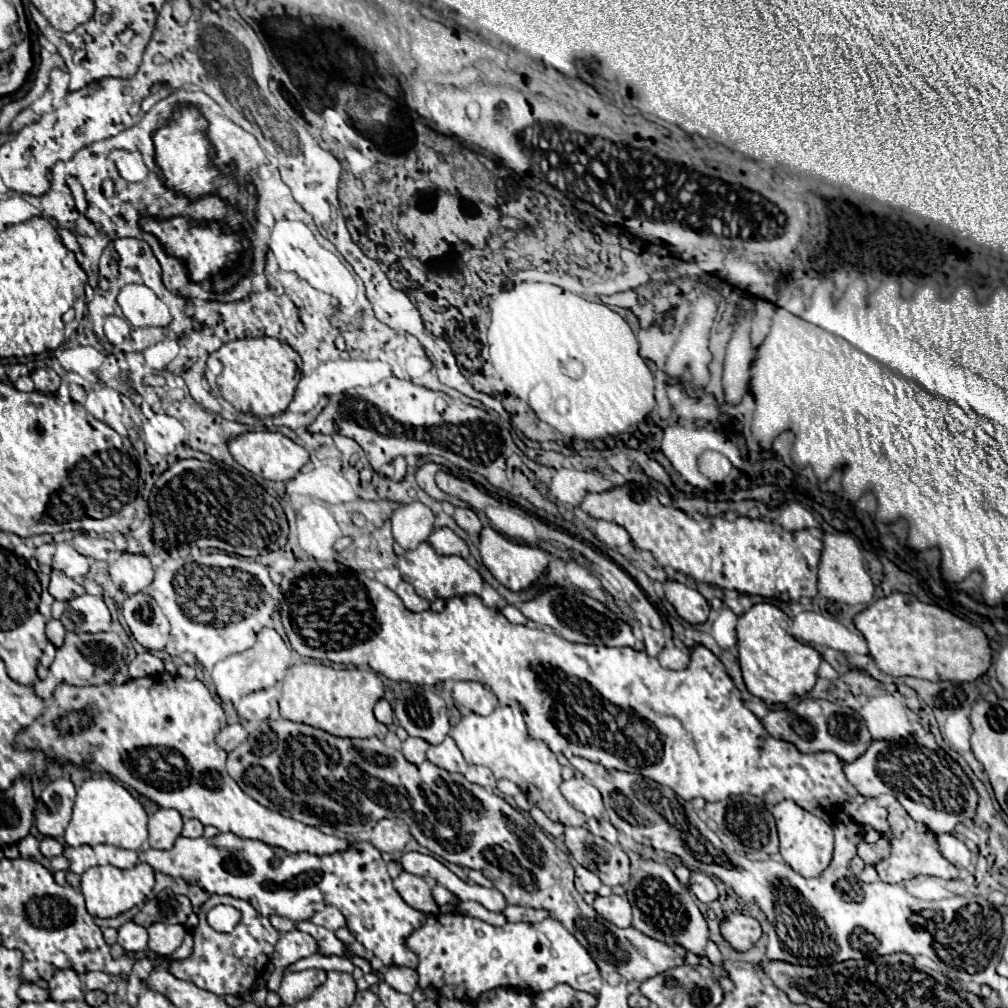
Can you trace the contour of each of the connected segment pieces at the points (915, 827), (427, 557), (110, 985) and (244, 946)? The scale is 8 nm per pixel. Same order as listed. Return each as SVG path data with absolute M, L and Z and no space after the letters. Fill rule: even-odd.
M897 800L889 806L889 824L891 824L891 830L893 830L891 854L875 866L877 872L879 872L879 878L883 882L901 884L903 880L911 880L919 874L937 876L937 878L943 878L943 880L957 880L959 878L959 868L955 868L955 864L951 864L939 852L939 846L935 844L935 832L929 830L925 824L915 822Z
M429 542L419 544L415 550L405 552L397 556L397 568L401 572L401 578L411 582L415 592L425 598L425 600L435 600L435 598L451 598L451 596L465 596L465 594L475 594L479 596L483 590L483 578L475 568L471 568L461 556L441 556L433 550Z
M87 972L83 976L83 982L85 982L87 990L107 989L103 990L107 994L114 994L117 990L117 983L105 972Z
M219 894L209 896L209 900L199 908L197 916L199 916L199 926L193 930L195 948L193 948L191 958L187 958L183 962L173 962L167 970L171 974L175 974L175 978L189 980L189 982L197 984L199 988L209 990L219 996L249 994L257 976L263 972L265 964L269 962L271 952L275 950L275 944L279 940L279 932L271 926L269 918L261 916L247 900L237 900L231 896L219 896ZM217 904L229 904L241 912L241 922L235 926L235 930L231 934L223 934L223 932L213 930L205 920L207 912Z

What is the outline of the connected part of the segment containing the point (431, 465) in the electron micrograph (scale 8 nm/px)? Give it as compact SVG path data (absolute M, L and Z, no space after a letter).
M427 462L427 464L423 464L421 468L417 468L417 484L419 484L429 496L433 496L435 500L447 500L447 502L451 502L451 504L463 504L463 502L459 502L457 498L453 498L453 496L445 494L443 490L439 490L439 486L435 484L435 472L437 472L439 468L441 468L441 466L435 464L435 462Z

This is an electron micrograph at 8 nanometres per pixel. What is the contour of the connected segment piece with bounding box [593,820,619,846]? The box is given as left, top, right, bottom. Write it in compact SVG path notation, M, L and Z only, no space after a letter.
M597 820L597 826L593 828L593 834L597 834L597 836L603 836L607 842L611 842L611 844L619 844L617 842L617 836L619 836L619 832L617 832L617 828L611 824L611 822L607 822L607 820Z

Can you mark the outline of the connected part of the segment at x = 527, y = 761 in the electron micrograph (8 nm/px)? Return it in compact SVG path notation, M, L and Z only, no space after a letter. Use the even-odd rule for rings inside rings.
M499 706L489 716L479 714L465 714L457 726L451 730L453 740L457 742L459 750L463 752L467 764L481 764L487 766L495 778L507 778L515 782L529 798L529 802L541 808L553 822L561 822L565 826L585 826L587 818L577 812L559 792L561 784L561 764L551 748L541 740L529 740L523 718L509 708Z

